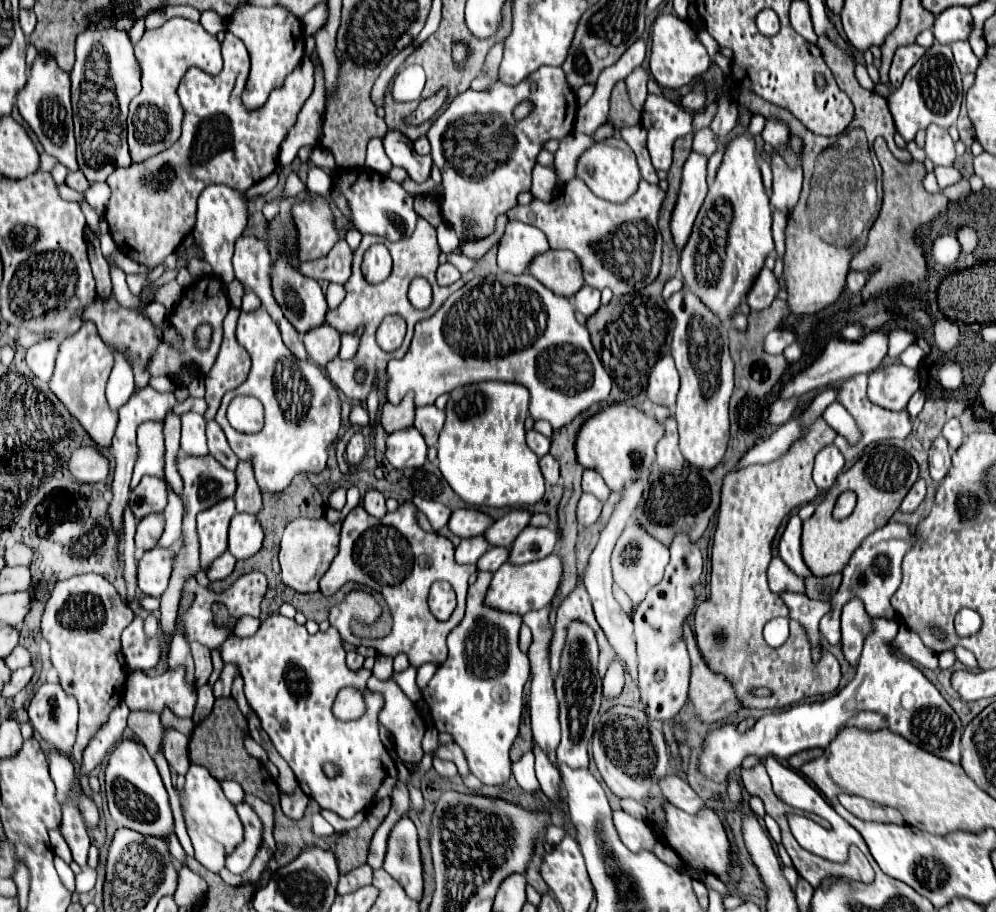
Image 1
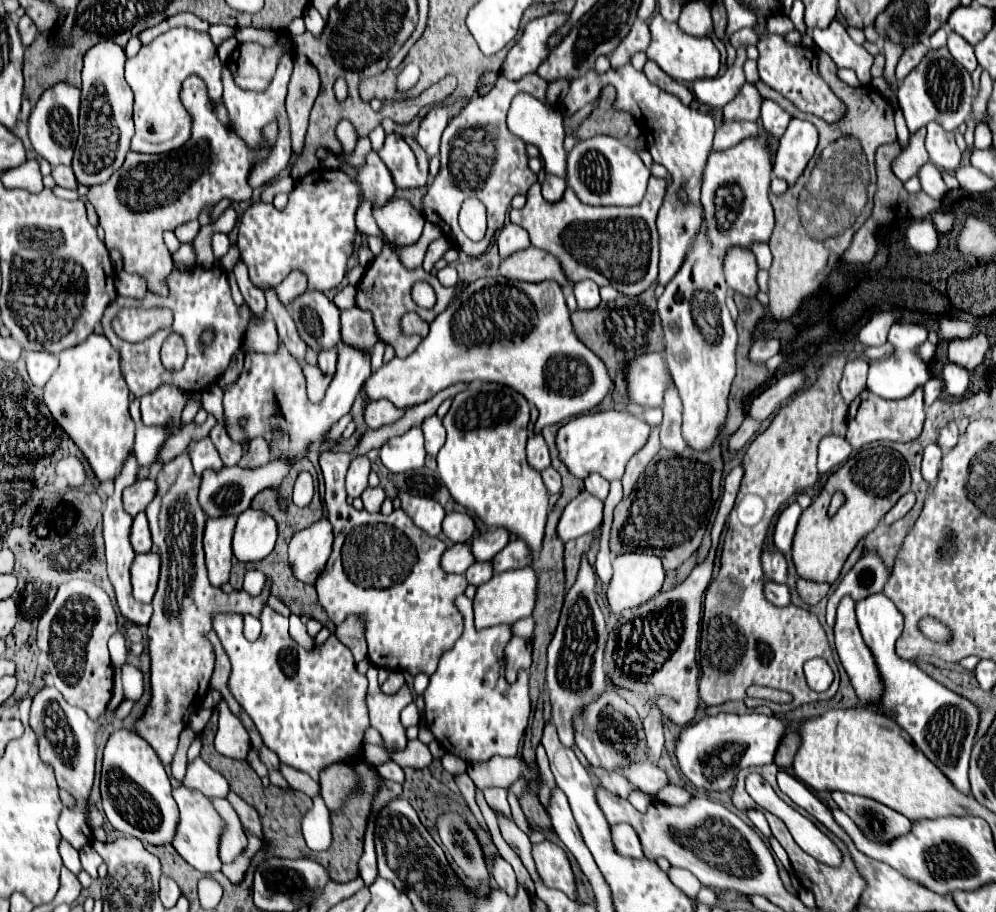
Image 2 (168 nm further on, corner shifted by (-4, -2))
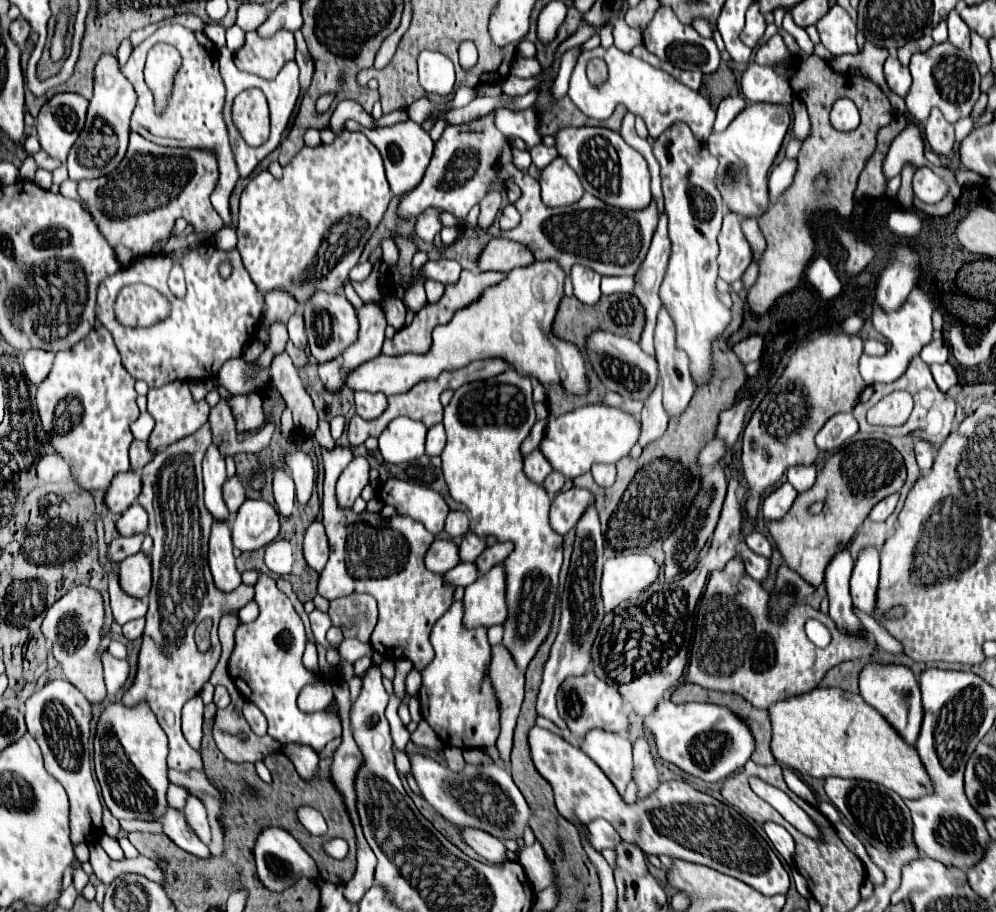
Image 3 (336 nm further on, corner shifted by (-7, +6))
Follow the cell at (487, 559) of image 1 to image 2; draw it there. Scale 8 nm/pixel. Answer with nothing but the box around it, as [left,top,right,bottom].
[466,562,494,586]

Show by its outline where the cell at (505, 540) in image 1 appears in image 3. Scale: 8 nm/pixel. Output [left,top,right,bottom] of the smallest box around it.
[459,532,485,562]

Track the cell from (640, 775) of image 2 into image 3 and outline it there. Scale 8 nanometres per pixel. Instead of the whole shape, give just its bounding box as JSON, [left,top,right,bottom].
[581,730,633,796]

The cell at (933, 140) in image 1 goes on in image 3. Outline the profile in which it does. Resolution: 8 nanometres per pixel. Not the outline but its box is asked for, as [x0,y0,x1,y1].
[923,108,955,156]

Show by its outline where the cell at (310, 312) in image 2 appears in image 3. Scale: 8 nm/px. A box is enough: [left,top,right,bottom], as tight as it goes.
[303,290,359,364]

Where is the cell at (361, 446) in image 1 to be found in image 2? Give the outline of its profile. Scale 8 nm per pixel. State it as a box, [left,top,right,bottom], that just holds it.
[346,456,370,498]

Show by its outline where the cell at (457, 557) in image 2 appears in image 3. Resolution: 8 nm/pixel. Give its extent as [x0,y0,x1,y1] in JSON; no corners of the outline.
[423,540,459,574]

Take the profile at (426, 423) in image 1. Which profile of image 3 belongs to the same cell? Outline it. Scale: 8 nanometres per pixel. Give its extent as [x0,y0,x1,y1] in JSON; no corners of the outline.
[427,424,445,456]

